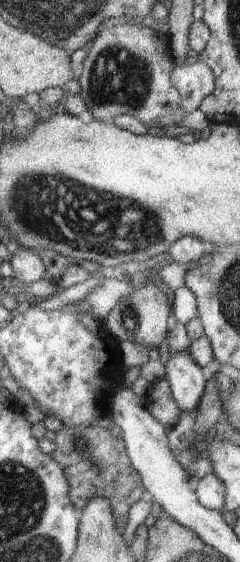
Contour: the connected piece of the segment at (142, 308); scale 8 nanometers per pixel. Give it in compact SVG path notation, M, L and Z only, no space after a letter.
M153 278L145 285L137 285L136 293L123 299L106 318L104 324L108 333L117 342L131 341L149 348L159 348L167 341L171 305L163 291L151 286Z

